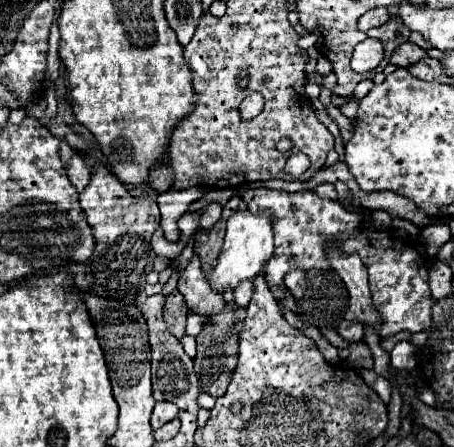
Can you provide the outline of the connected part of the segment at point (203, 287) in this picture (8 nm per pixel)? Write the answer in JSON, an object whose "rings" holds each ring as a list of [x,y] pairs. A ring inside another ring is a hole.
{"rings":[[[193,255],[191,263],[183,269],[177,289],[185,297],[187,309],[201,317],[211,317],[225,307],[223,295],[211,291],[211,285],[207,283],[205,273],[201,271],[201,263],[197,255]]]}

